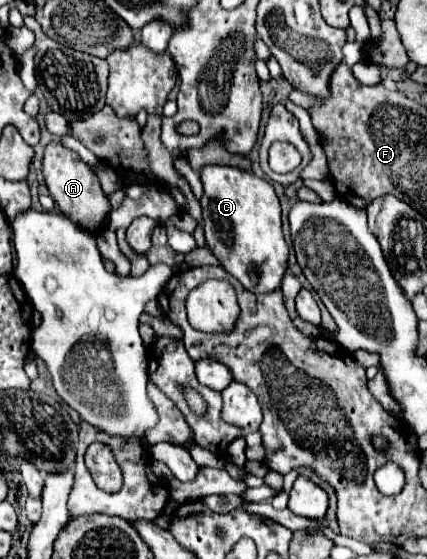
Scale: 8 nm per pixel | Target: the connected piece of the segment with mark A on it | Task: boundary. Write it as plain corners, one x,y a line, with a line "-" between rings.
52,141
46,147
42,163
44,163
42,171
44,171
46,185
50,189
52,199
58,203
58,209
62,211
62,215
66,215
76,225
82,225
82,229
86,229
90,233
96,233
98,229
102,229
102,225
106,223
106,217
110,213
110,205
108,205
108,199
104,197
98,177
80,159
80,155
76,151
62,147
60,141

